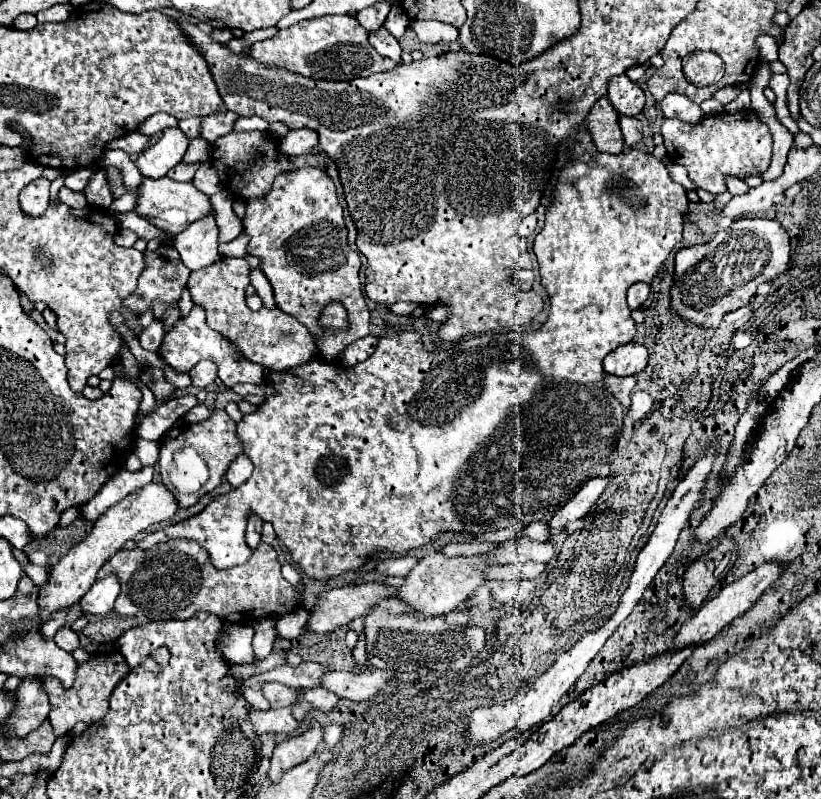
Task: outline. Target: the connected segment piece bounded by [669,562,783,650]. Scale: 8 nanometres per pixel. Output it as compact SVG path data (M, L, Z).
M767 562L767 564L757 566L753 572L745 574L743 578L735 580L733 584L723 586L721 592L719 592L713 600L705 602L705 604L681 626L681 630L675 632L669 650L683 650L685 646L699 646L699 644L711 640L711 638L713 638L723 626L727 626L733 618L745 614L745 612L755 604L755 600L757 600L765 590L769 590L769 588L773 586L775 580L779 578L781 570L783 570L783 568L781 568L777 562Z

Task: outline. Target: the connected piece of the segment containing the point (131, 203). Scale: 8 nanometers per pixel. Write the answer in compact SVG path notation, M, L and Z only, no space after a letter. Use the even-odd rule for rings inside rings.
M127 192L119 198L115 198L108 210L116 214L126 213L135 208L136 202L135 196Z

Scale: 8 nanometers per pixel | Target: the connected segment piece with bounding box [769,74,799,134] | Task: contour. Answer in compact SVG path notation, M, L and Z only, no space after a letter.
M773 74L769 80L769 88L775 92L775 112L777 118L781 120L781 124L785 128L789 128L791 134L797 134L799 128L795 124L795 120L789 114L789 106L787 106L787 86L789 86L789 76L787 74Z

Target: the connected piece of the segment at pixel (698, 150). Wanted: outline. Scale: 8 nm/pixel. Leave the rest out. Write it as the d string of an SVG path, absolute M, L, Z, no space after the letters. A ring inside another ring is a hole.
M741 110L737 114L719 112L705 116L697 124L681 120L665 120L661 126L665 138L667 156L687 168L689 178L707 192L722 194L727 191L725 176L733 174L745 178L749 174L763 174L771 162L771 136L765 124L757 120L753 110Z

